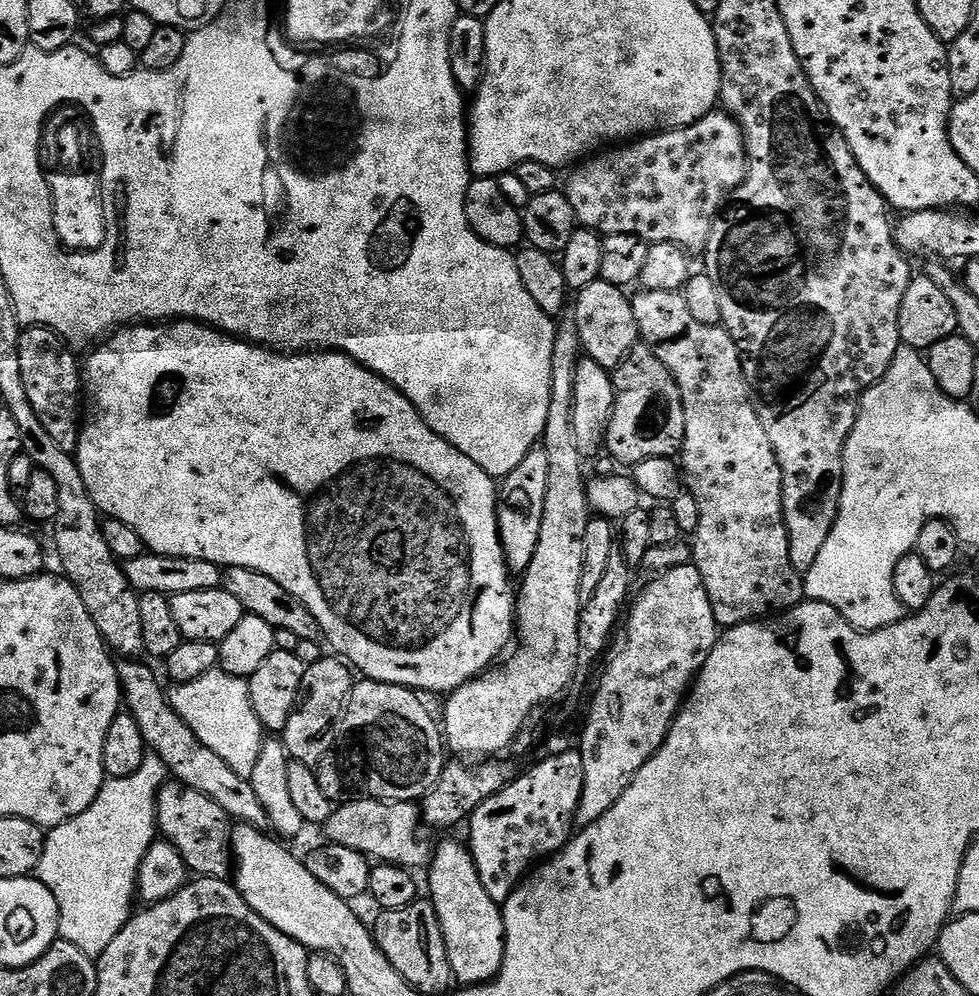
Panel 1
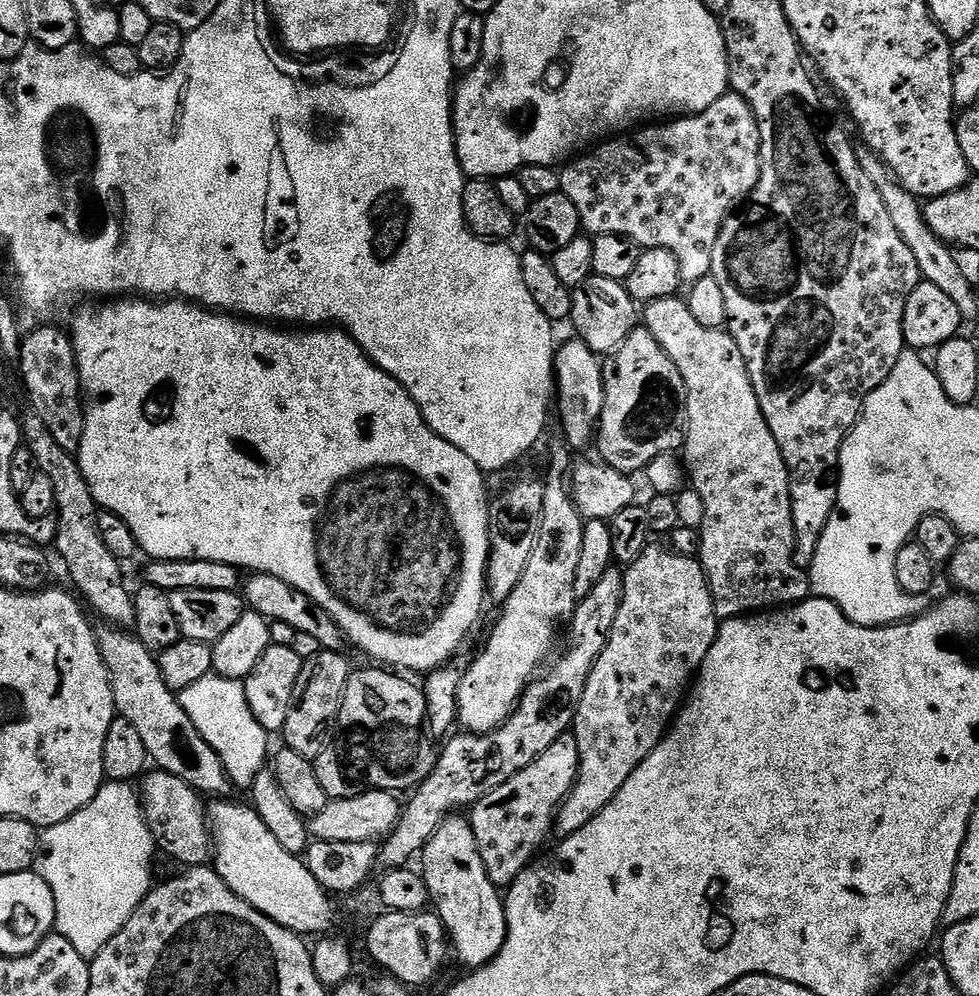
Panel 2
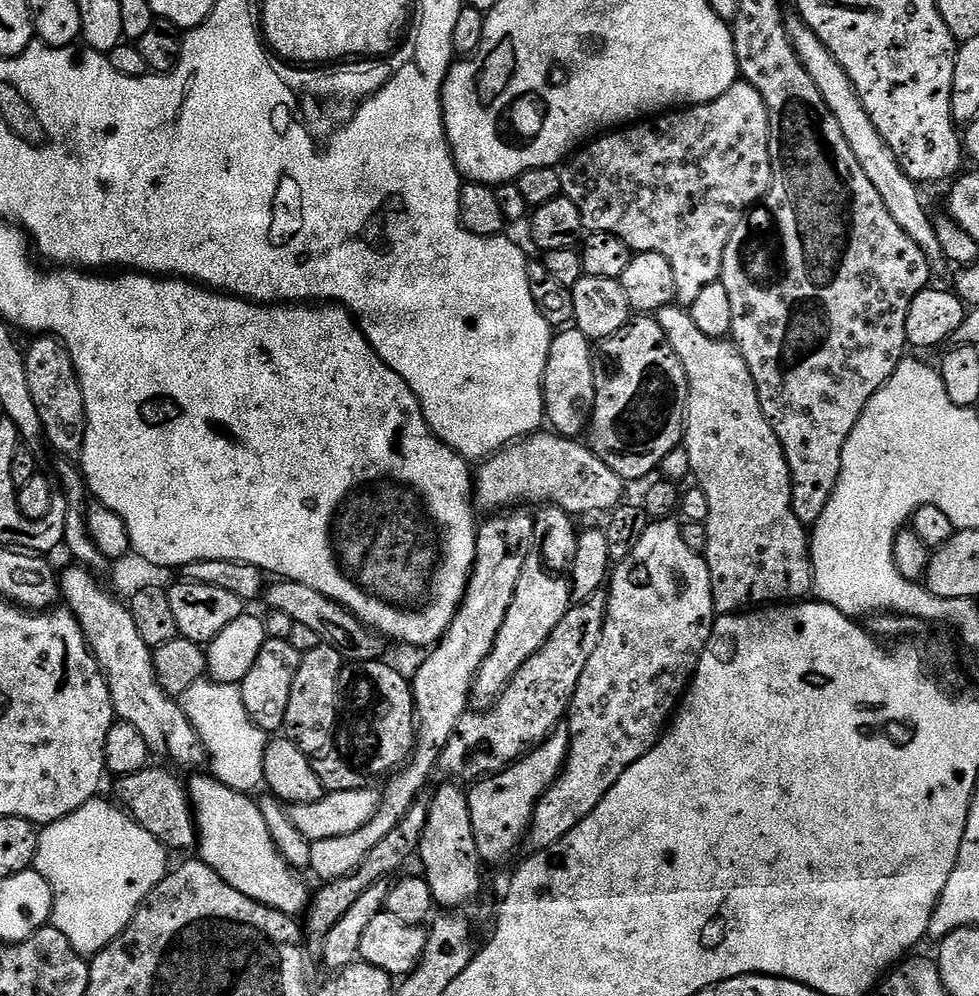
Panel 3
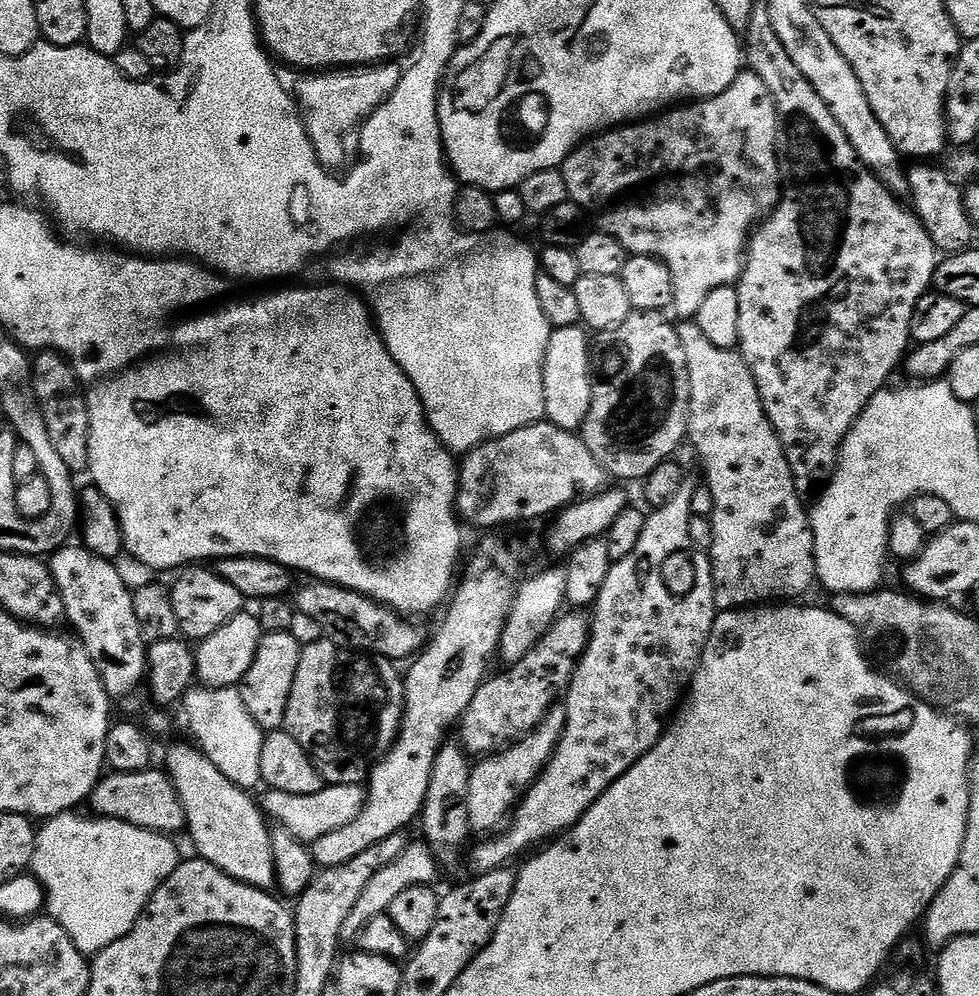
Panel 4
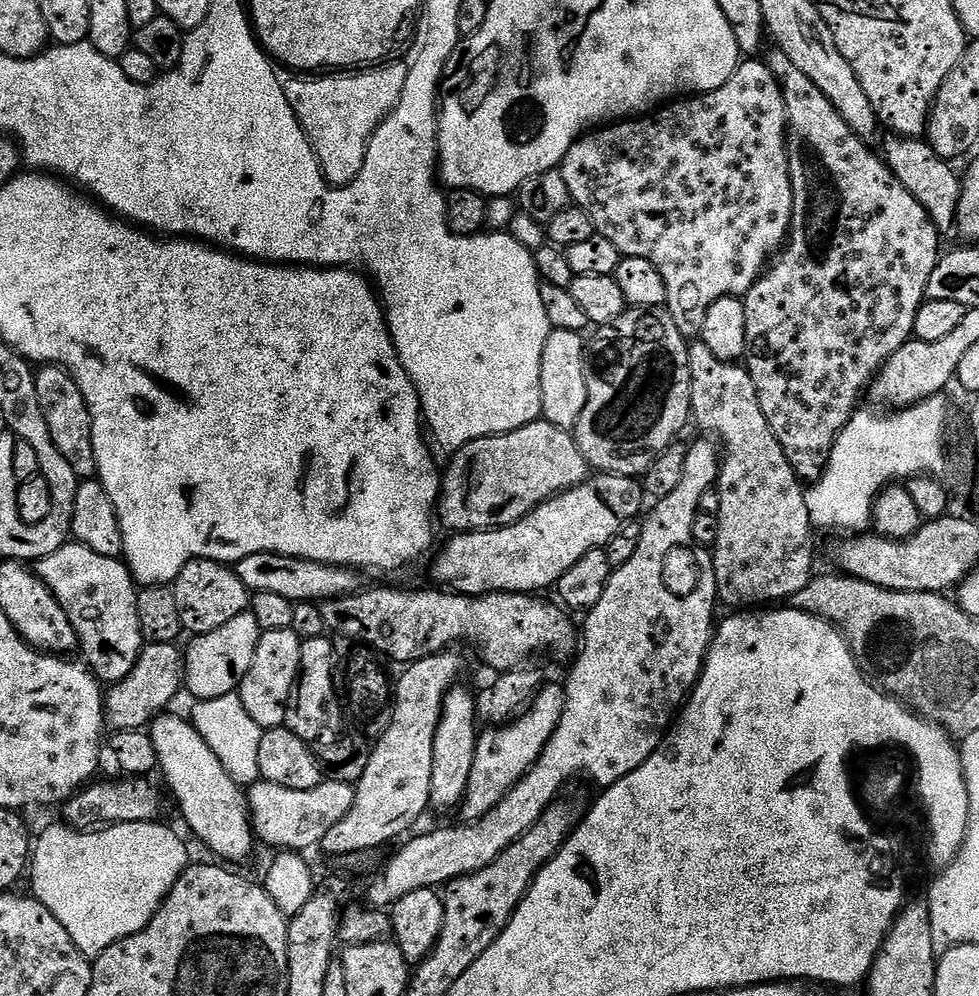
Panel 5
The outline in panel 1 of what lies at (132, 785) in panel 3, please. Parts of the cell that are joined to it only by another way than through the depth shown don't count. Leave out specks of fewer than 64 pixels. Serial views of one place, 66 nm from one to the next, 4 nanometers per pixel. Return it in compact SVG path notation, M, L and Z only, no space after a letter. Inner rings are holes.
M169 779L160 787L156 795L156 827L159 835L169 844L173 844L178 854L184 859L185 869L197 877L209 876L215 880L228 880L234 868L234 861L230 851L232 833L230 831L230 818L214 798L206 798L199 790L190 790L179 780Z

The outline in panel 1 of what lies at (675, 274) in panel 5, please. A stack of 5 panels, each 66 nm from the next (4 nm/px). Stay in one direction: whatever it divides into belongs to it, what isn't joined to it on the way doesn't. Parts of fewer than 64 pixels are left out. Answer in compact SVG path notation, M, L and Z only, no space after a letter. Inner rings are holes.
M713 110L707 112L698 122L694 122L685 128L669 128L667 130L657 130L649 135L633 139L631 142L621 143L619 146L609 147L583 162L577 163L571 169L572 177L568 180L568 185L562 188L564 195L570 198L570 206L574 206L577 225L585 228L593 228L604 236L610 234L634 234L638 238L647 240L649 244L676 244L689 254L703 253L708 246L710 230L716 217L720 215L722 209L729 203L730 197L735 193L748 175L748 148L744 144L744 129L735 116L729 116L723 110Z

